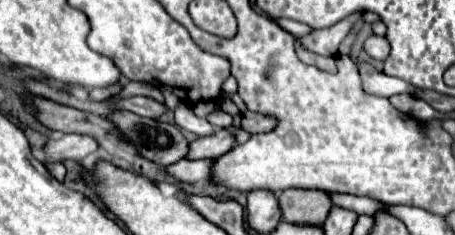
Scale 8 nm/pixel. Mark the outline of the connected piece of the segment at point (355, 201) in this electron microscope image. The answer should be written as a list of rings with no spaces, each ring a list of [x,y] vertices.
[[[330,192],[330,196],[332,196],[332,204],[334,204],[334,206],[342,206],[342,208],[352,210],[352,212],[356,212],[356,214],[368,214],[368,216],[372,216],[372,214],[384,210],[382,202],[372,200],[372,198],[360,198],[360,196],[338,194],[338,192],[334,192],[334,194]]]

